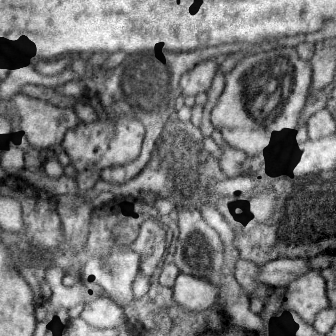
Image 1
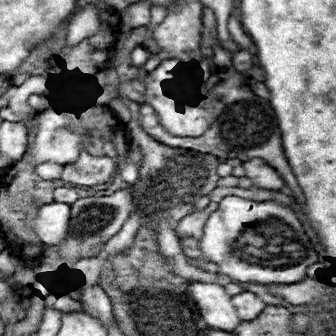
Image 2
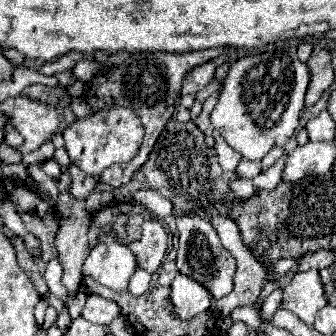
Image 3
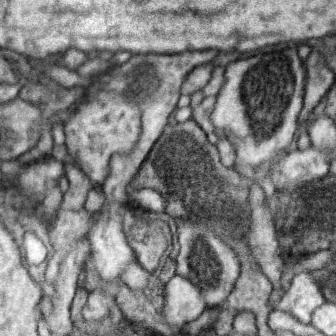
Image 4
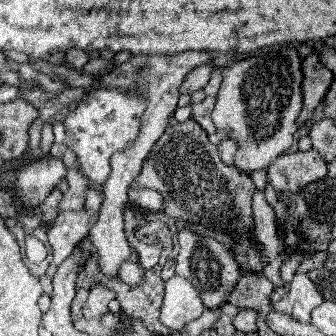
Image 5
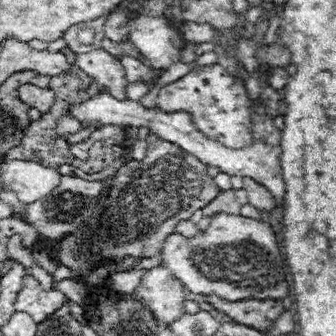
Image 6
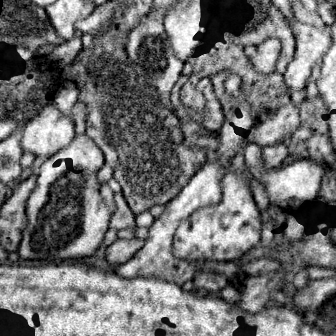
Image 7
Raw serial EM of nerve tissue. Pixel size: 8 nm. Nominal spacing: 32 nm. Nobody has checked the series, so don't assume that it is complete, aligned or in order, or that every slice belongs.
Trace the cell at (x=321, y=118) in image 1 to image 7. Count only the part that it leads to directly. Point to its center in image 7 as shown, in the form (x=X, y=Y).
(x=4, y=158)

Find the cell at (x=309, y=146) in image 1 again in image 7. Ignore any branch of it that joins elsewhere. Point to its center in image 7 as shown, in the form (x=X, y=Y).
(x=50, y=130)

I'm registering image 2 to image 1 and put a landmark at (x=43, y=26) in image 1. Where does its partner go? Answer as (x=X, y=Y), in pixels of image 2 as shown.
(x=274, y=11)

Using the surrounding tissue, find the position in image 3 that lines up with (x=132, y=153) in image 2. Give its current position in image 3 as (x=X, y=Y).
(x=144, y=199)

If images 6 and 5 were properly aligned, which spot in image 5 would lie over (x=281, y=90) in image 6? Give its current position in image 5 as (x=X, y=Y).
(x=91, y=55)

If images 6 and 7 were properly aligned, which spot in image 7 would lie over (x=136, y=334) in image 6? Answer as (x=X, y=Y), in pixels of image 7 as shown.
(x=12, y=101)

